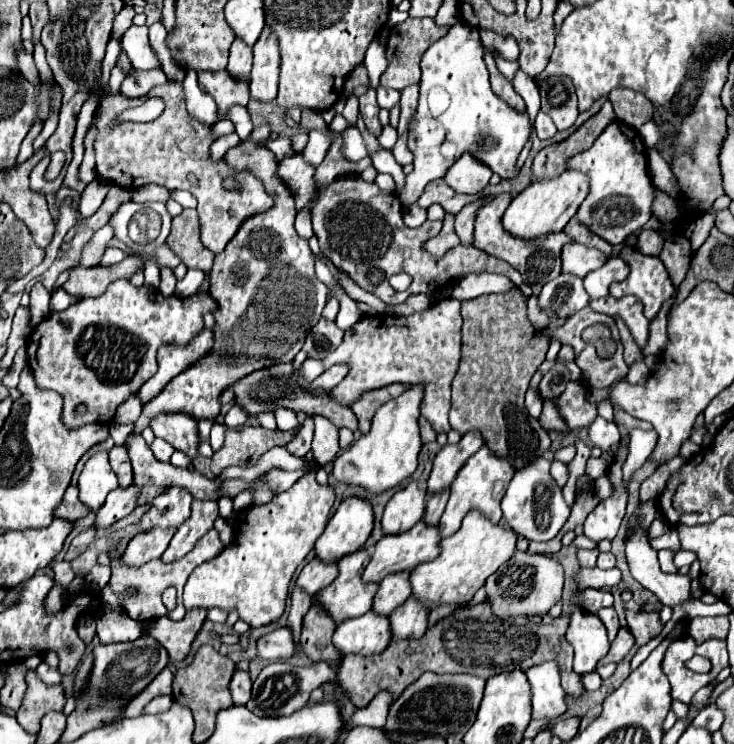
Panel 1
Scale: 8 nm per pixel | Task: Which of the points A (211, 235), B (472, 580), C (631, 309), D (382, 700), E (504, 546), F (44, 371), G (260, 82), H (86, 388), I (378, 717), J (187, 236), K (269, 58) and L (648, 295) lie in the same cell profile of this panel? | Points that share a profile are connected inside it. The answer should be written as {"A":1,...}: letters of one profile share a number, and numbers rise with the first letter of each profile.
{"A":1,"B":2,"C":3,"D":4,"E":2,"F":5,"G":6,"H":5,"I":4,"J":7,"K":6,"L":8}

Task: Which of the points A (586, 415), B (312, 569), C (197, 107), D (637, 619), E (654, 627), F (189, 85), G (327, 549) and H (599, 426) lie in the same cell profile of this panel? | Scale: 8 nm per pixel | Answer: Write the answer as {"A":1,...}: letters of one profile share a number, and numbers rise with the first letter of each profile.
{"A":1,"B":2,"C":3,"D":4,"E":4,"F":3,"G":5,"H":6}

